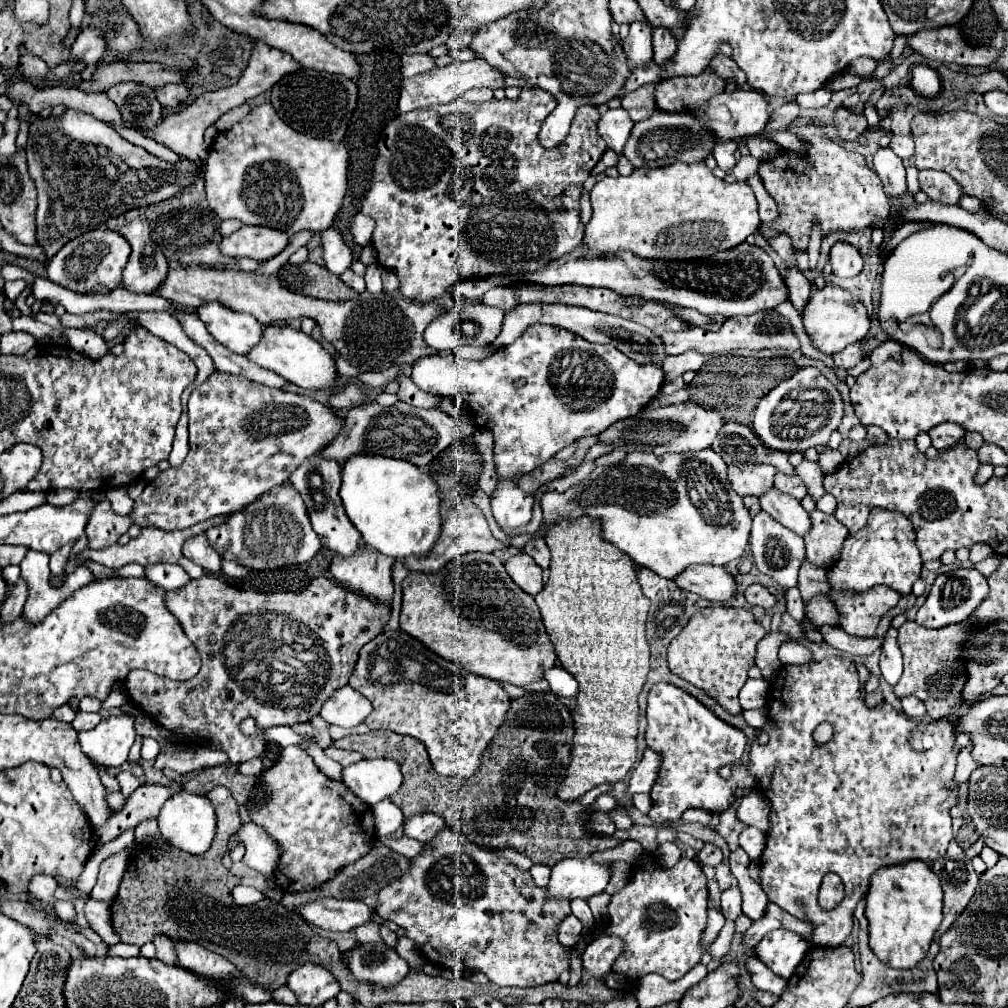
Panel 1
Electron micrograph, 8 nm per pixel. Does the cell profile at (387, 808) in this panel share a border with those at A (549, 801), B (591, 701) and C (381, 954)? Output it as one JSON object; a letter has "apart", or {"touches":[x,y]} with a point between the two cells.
{"A":{"touches":[398,806]},"B":"apart","C":"apart"}

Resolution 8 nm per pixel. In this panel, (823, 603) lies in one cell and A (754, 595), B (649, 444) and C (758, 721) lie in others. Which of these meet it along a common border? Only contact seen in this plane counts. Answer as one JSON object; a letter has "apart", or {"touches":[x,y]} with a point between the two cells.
{"A":"apart","B":"apart","C":"apart"}

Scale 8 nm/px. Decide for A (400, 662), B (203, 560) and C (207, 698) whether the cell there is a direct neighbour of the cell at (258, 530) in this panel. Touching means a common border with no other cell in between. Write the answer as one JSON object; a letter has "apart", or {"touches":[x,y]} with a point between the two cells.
{"A":"apart","B":{"touches":[213,547]},"C":{"touches":[262,570]}}

